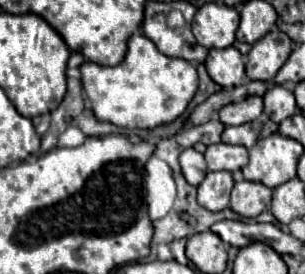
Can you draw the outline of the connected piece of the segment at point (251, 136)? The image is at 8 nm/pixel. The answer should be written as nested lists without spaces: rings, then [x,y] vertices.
[[[249,121],[243,125],[235,125],[235,127],[225,127],[221,141],[229,143],[229,145],[243,145],[243,147],[251,149],[255,145],[255,141],[259,139],[261,127],[263,125],[259,121]]]

